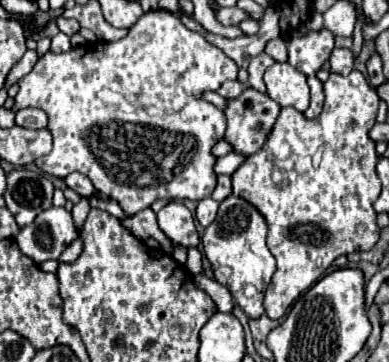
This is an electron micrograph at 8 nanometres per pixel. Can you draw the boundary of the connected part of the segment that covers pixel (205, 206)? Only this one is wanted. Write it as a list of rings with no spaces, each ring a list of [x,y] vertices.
[[[204,198],[198,202],[198,208],[196,208],[196,218],[200,222],[200,226],[210,226],[212,220],[216,218],[216,210],[218,210],[218,202],[214,202],[212,198]]]

